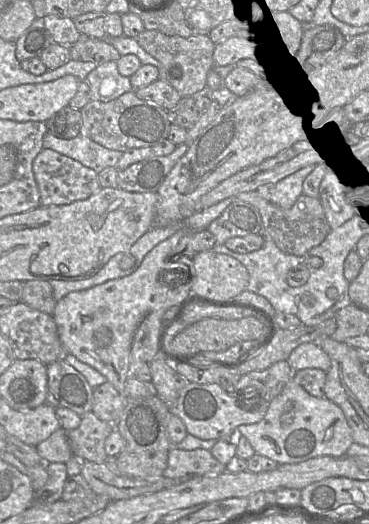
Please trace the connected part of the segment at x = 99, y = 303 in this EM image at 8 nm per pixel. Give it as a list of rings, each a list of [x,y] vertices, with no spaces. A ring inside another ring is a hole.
[[[188,228],[179,229],[157,244],[133,273],[86,290],[70,292],[56,304],[52,317],[63,346],[68,353],[104,375],[124,400],[134,398],[126,393],[134,334],[144,317],[164,302],[164,290],[175,287],[181,263],[171,259],[170,254],[183,236],[193,232]],[[162,277],[166,280],[161,280]]]

